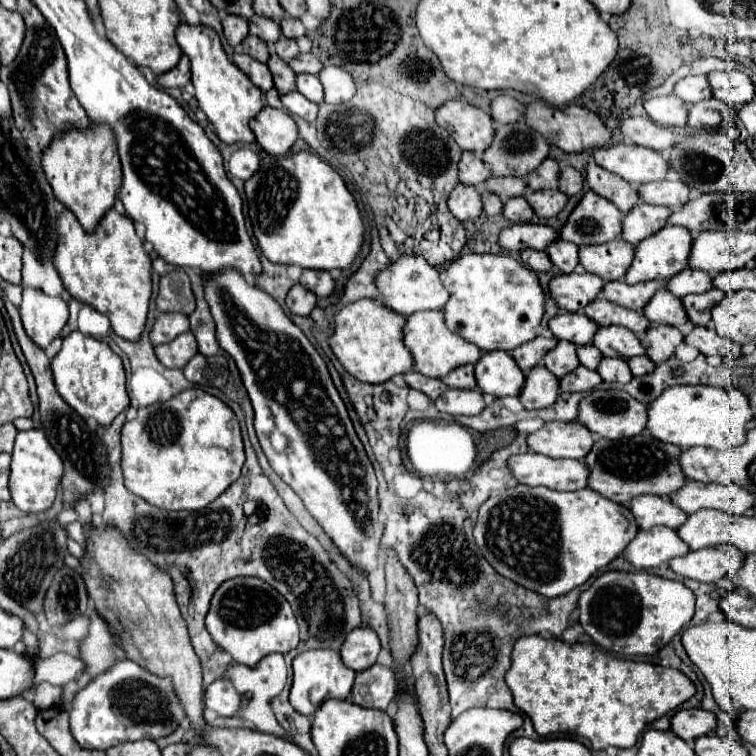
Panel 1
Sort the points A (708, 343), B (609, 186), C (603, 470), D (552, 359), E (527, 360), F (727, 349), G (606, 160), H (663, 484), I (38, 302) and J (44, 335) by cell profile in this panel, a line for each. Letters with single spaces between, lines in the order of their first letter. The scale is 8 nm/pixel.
A F
B
C H
D
E
G
I J

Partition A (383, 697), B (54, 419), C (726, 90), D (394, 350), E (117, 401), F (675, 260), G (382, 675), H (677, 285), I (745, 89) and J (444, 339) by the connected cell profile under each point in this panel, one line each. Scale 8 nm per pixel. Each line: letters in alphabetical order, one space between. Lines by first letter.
A G
B
C I
D
E
F
H
J

